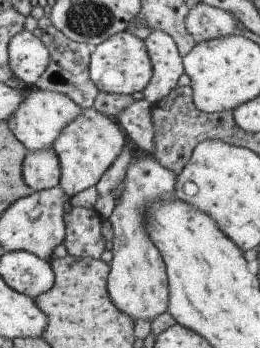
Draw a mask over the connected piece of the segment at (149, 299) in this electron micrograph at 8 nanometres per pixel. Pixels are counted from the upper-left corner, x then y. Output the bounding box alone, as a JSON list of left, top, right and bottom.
[108,156,177,321]

